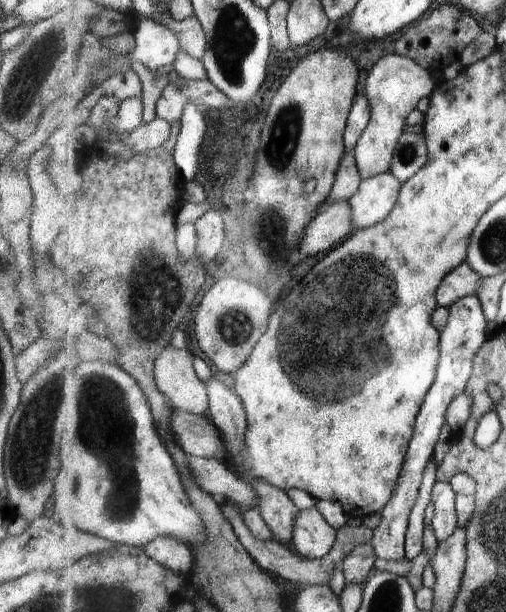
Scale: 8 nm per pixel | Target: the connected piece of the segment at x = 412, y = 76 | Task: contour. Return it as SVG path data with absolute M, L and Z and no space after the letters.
M395 53L384 56L374 65L368 74L364 91L371 105L372 121L355 151L363 179L378 177L393 170L398 144L408 126L408 116L417 110L422 98L431 99L436 89L434 74L419 66L412 58Z

